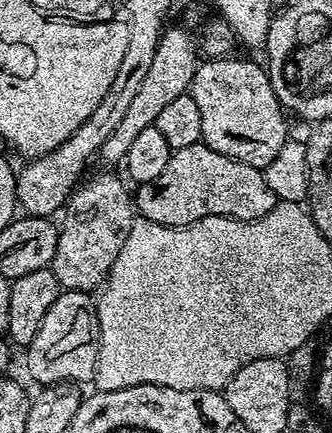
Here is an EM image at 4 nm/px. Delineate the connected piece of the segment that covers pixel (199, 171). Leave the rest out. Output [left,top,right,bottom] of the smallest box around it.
[135,144,279,228]

